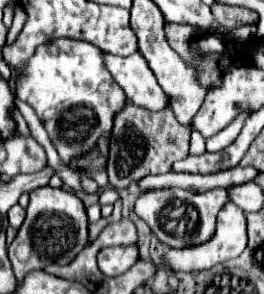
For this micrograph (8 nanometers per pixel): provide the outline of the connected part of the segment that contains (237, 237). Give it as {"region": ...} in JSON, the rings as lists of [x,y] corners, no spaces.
{"region":[[[227,202],[221,212],[219,212],[219,218],[217,218],[217,230],[215,234],[199,244],[199,246],[187,246],[187,248],[169,248],[165,254],[163,254],[163,262],[169,264],[175,272],[193,272],[193,270],[205,270],[205,268],[211,268],[215,264],[221,264],[229,258],[237,258],[247,246],[247,230],[245,230],[245,214],[241,208],[237,208],[235,204]]]}

